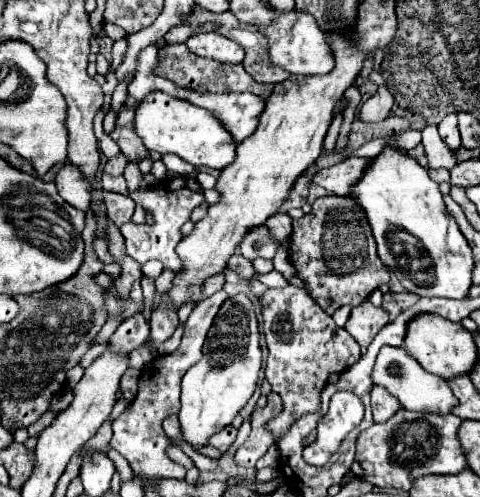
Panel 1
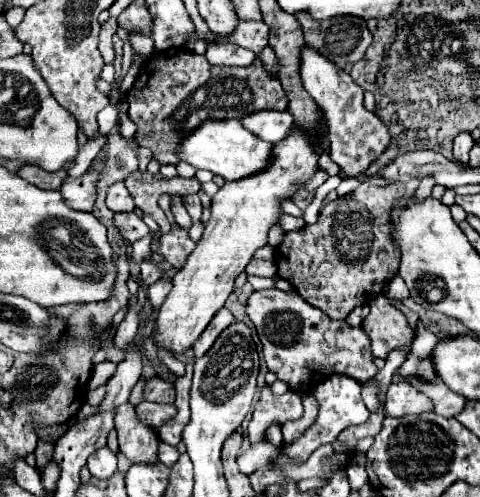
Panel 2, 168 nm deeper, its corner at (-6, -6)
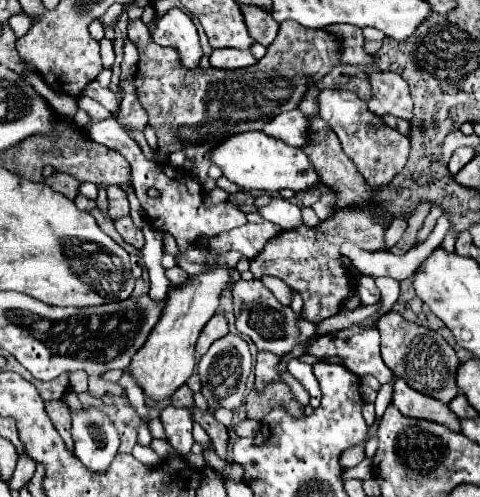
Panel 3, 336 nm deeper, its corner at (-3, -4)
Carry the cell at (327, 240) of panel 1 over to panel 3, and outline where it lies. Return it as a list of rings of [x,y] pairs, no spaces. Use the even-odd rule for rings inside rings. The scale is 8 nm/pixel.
[[[339,209],[337,215],[329,221],[321,221],[319,227],[301,225],[291,231],[281,231],[275,235],[265,249],[251,259],[249,271],[259,279],[263,275],[273,275],[283,279],[291,289],[295,289],[303,299],[303,317],[311,323],[319,323],[323,319],[339,313],[343,299],[351,293],[353,281],[345,273],[339,257],[339,247],[345,241],[353,241],[369,251],[381,251],[385,239],[385,229],[375,221],[369,221],[365,213],[357,213],[357,209]]]

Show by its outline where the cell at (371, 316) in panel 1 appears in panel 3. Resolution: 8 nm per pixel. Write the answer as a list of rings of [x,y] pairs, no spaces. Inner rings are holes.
[[[389,311],[377,321],[377,329],[381,333],[381,355],[385,365],[395,373],[395,377],[403,379],[411,389],[417,389],[423,395],[439,399],[441,403],[451,403],[453,397],[459,395],[457,387],[457,369],[461,365],[453,347],[443,339],[441,333],[421,327],[403,319],[399,313]]]

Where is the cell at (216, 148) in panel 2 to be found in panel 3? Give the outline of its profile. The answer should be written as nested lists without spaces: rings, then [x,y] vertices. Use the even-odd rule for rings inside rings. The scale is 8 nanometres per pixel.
[[[261,131],[239,133],[221,141],[221,145],[217,145],[217,149],[213,149],[211,153],[211,163],[219,165],[223,169],[223,175],[229,181],[241,185],[245,191],[257,189],[257,191],[269,193],[269,191],[291,189],[299,193],[299,191],[311,191],[319,187],[321,183],[313,163],[303,153],[303,149],[289,147],[281,139],[269,137],[267,133],[261,133]]]

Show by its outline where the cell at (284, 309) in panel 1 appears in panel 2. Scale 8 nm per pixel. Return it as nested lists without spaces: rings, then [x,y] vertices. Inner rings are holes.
[[[276,287],[254,291],[248,299],[246,313],[258,329],[268,371],[288,383],[292,391],[308,393],[330,373],[348,375],[356,381],[366,381],[376,375],[370,343],[364,331],[360,327],[348,327],[344,321],[328,319],[328,315],[306,303],[294,289],[290,293]],[[326,335],[332,335],[332,345],[326,341]]]

